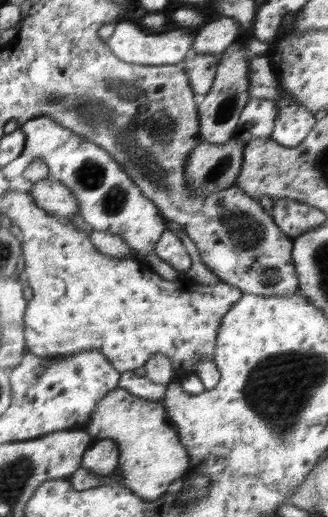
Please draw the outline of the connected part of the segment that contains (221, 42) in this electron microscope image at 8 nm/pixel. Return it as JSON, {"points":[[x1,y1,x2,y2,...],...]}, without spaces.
{"points":[[231,16,204,23,199,27,195,42,185,54,183,62,191,59,195,53,216,53,220,55,228,46,231,46,232,42,241,39,246,34,243,27,239,25,239,21]]}

